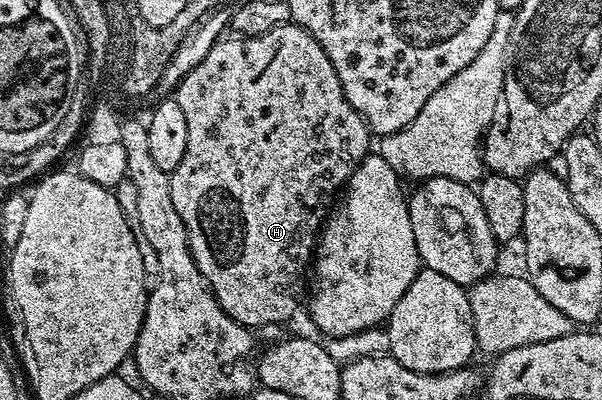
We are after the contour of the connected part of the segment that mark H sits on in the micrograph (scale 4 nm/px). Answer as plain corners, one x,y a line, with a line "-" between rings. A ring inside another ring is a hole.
289,21
270,29
270,33
231,38
217,41
206,53
205,59
181,78
174,92
178,105
182,105
182,114
186,116
187,136
186,157
182,157
182,165
178,165
178,169
170,172
170,199
174,201
174,209
178,209
178,217
182,217
182,225
186,225
190,253
202,277
206,277
218,305
222,305
224,312
234,321
246,328
257,329
272,327
275,323
284,323
295,317
300,298
306,295
306,280
314,259
314,248
330,208
337,202
356,164
370,154
371,147
368,146
374,143
374,136
368,130
366,120
353,109
350,101
346,101
346,93
342,93
342,85
330,57
326,57
322,45
318,45
309,31

